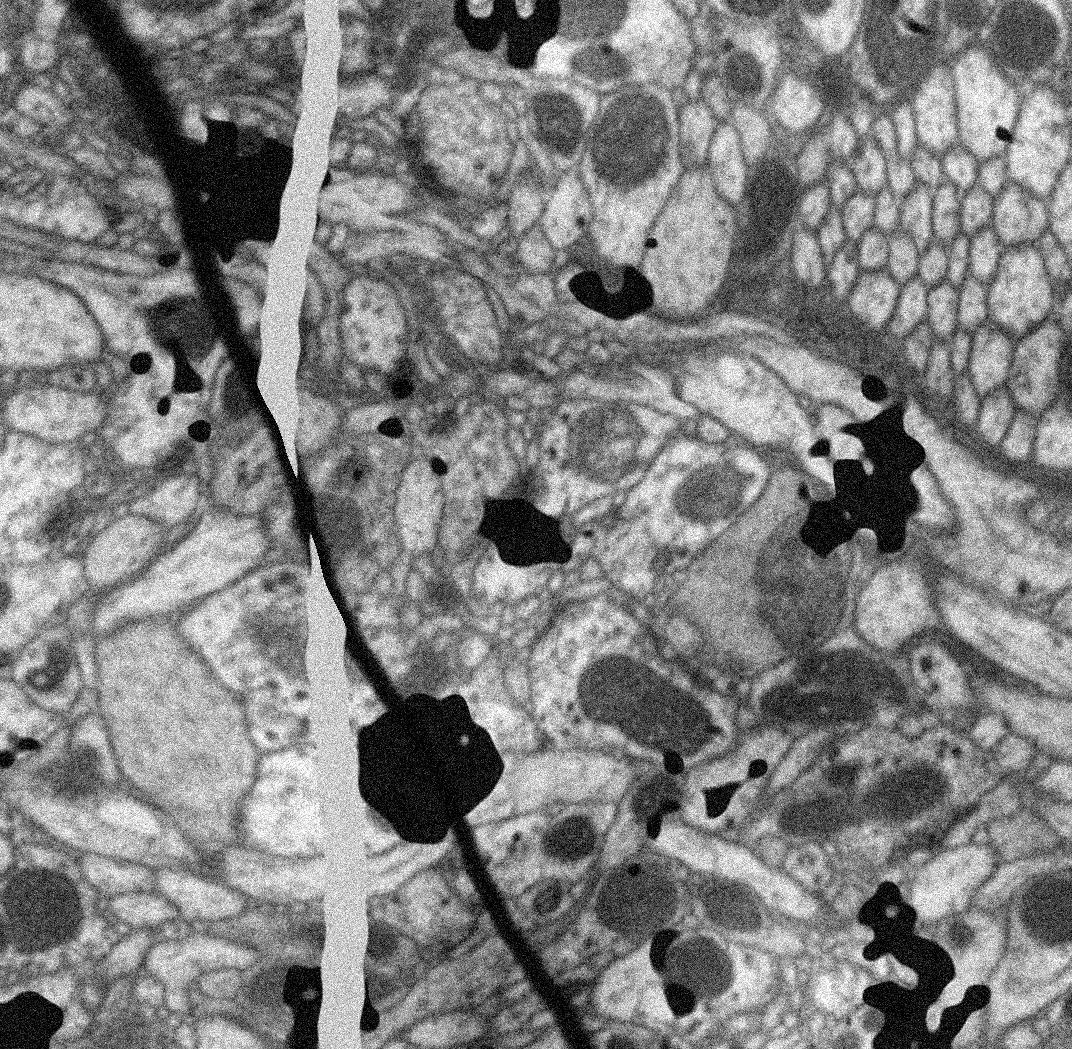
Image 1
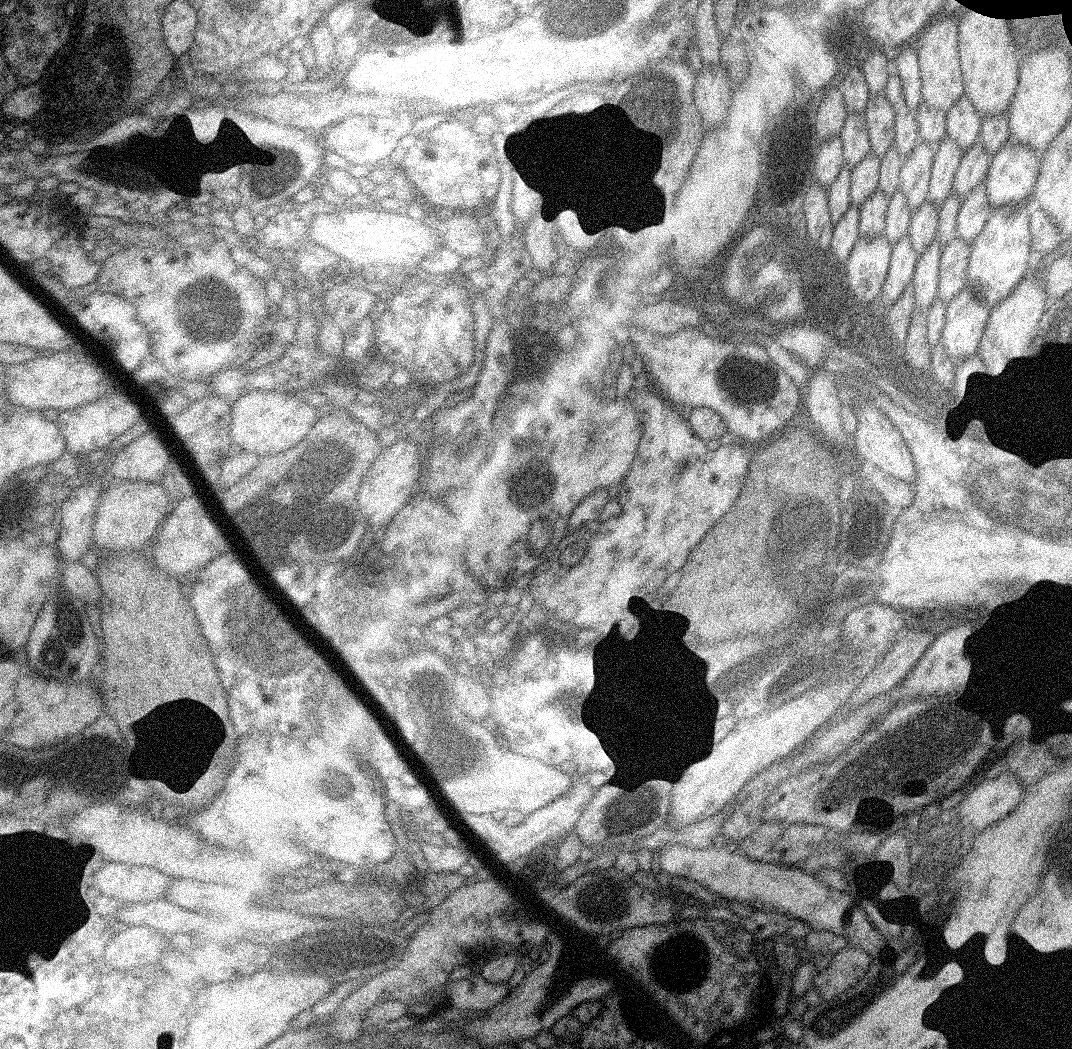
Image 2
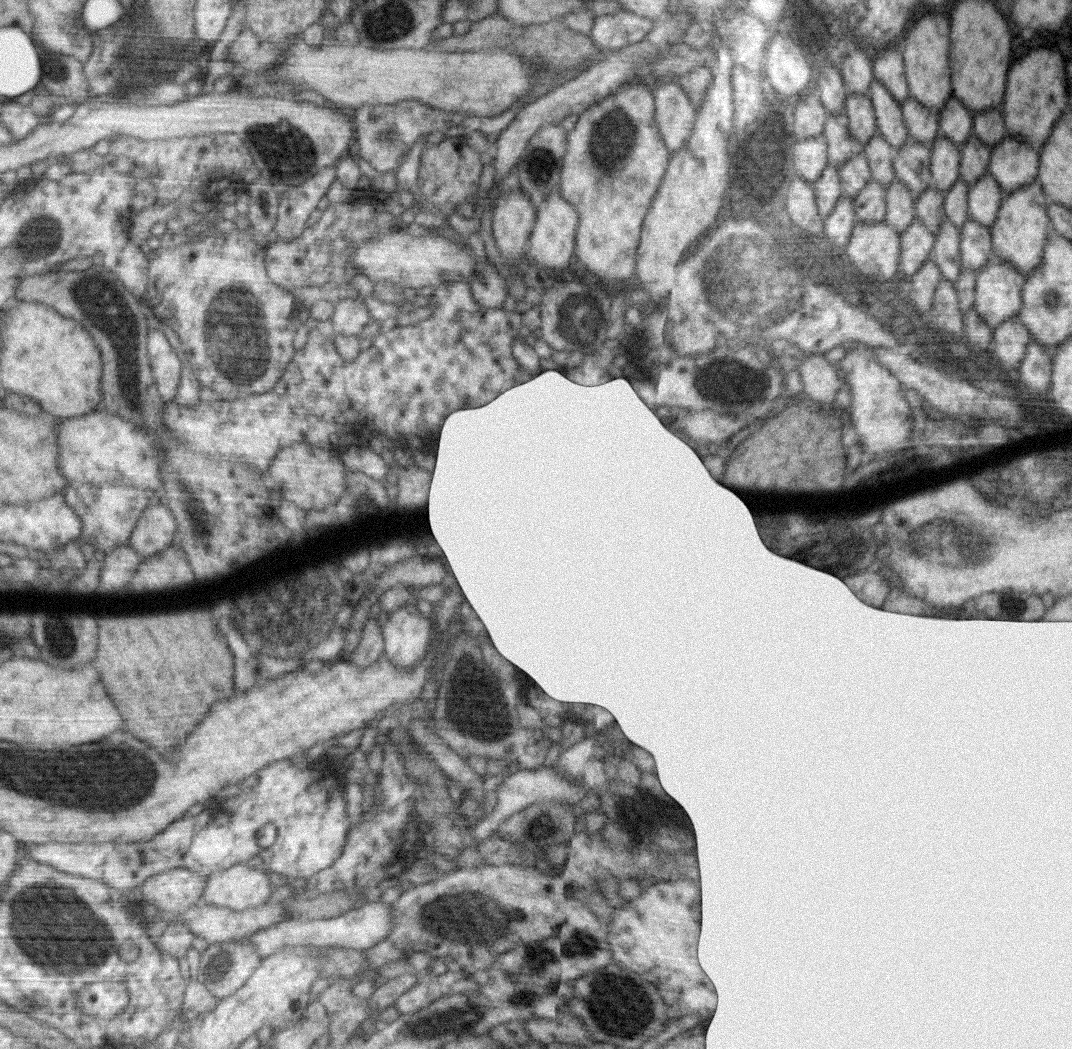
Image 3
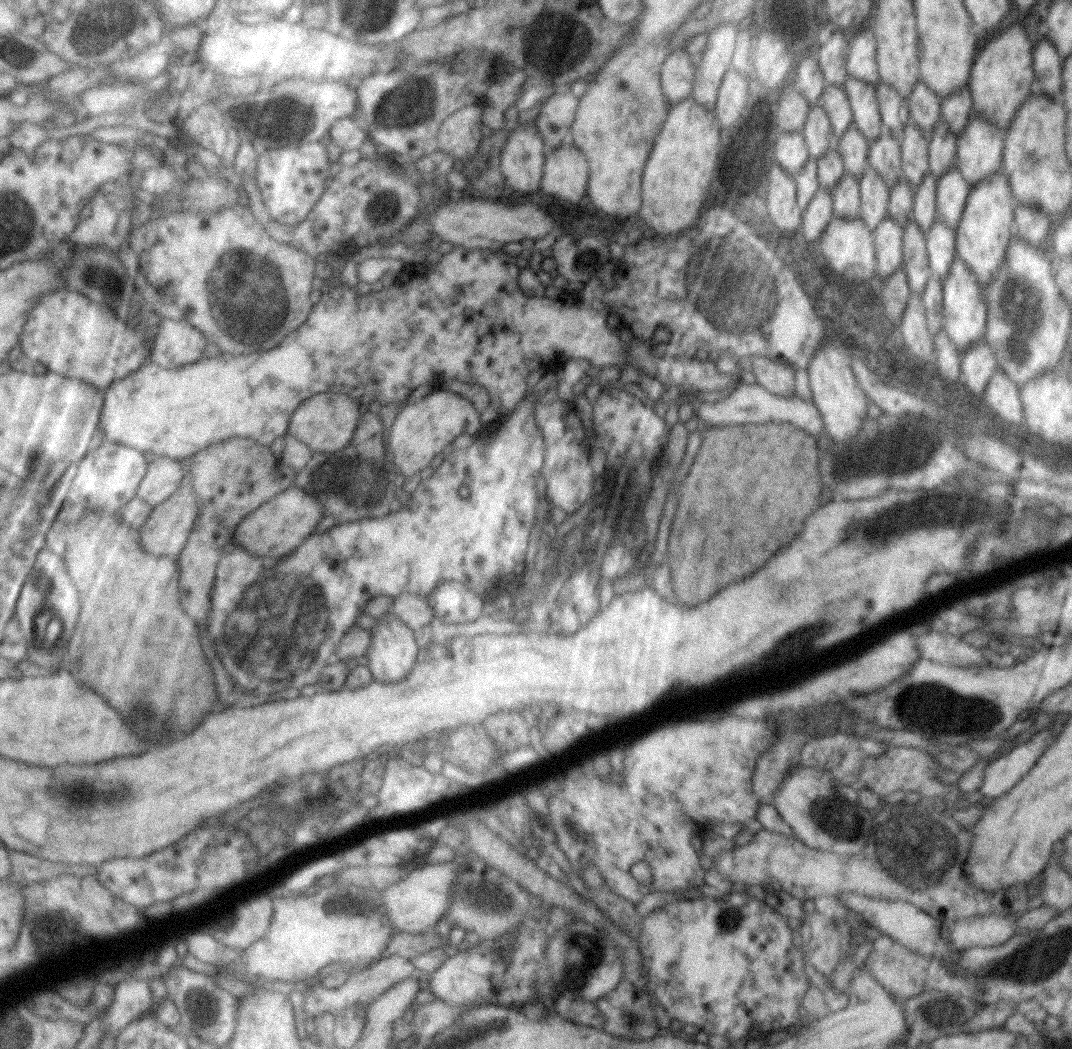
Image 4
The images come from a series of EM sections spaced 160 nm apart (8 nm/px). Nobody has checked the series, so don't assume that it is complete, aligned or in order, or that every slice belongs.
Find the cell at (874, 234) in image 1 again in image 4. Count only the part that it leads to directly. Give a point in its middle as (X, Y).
(846, 199)

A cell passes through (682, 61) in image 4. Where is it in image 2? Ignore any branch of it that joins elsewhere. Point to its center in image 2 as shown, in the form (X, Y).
(713, 88)

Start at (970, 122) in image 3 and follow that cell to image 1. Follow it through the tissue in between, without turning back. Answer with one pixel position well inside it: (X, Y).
(959, 168)

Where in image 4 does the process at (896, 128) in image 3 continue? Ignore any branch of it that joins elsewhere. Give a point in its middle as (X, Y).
(862, 98)

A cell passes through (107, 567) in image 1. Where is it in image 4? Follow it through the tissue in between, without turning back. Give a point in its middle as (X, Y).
(167, 531)

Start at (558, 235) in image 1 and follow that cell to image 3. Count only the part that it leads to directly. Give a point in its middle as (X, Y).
(552, 239)

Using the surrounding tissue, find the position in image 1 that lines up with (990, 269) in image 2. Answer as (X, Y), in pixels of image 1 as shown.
(1007, 277)

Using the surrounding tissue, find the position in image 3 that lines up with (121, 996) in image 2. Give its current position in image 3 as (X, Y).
(150, 1003)

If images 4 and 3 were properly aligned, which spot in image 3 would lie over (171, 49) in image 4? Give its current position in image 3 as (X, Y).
(203, 70)

